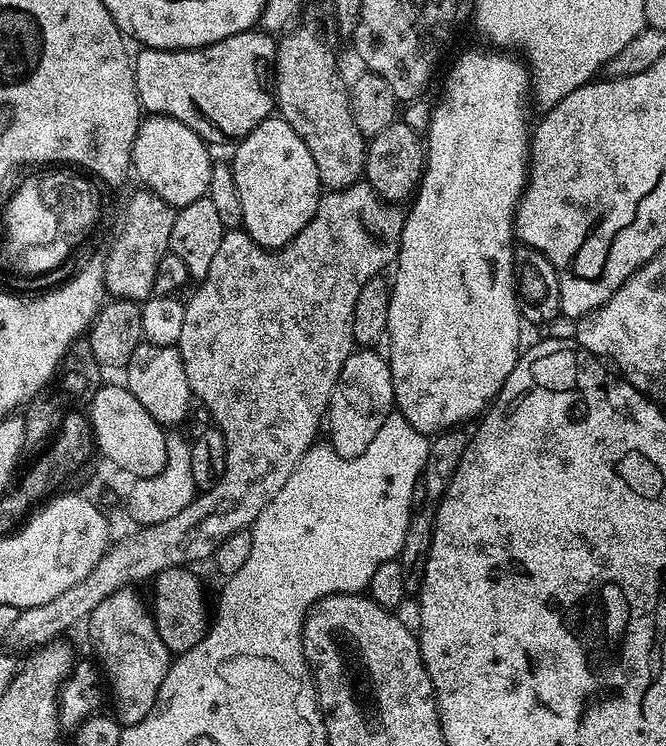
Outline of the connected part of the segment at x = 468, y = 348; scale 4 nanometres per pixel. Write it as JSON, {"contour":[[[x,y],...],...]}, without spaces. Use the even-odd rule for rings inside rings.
{"contour":[[[488,50],[492,52],[464,52],[452,64],[452,69],[448,72],[448,81],[444,84],[444,101],[440,105],[431,109],[428,117],[428,126],[426,129],[426,167],[424,174],[420,178],[420,183],[414,193],[414,199],[411,201],[412,209],[407,209],[404,217],[404,229],[400,235],[400,253],[396,255],[394,261],[394,269],[396,268],[396,281],[393,279],[390,284],[392,297],[390,298],[390,314],[388,315],[388,331],[386,333],[386,345],[388,344],[388,352],[386,351],[386,359],[390,370],[392,371],[392,381],[394,382],[394,394],[396,395],[395,407],[406,418],[406,422],[410,422],[410,426],[414,426],[418,431],[425,434],[435,434],[437,432],[446,432],[450,428],[463,425],[463,420],[479,417],[481,413],[487,409],[488,405],[496,399],[496,395],[502,390],[502,386],[506,382],[506,378],[510,378],[510,370],[514,370],[516,361],[520,359],[522,351],[522,343],[520,344],[520,324],[522,325],[522,317],[520,315],[520,302],[516,290],[516,270],[514,267],[514,217],[516,215],[516,206],[520,202],[520,196],[524,193],[524,189],[528,182],[528,174],[530,171],[530,124],[528,128],[528,100],[530,104],[530,72],[526,67],[523,59],[515,60],[515,55],[505,54],[500,50]]]}

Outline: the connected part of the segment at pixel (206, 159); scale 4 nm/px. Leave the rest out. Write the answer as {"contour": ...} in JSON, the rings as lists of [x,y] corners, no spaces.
{"contour":[[[149,115],[141,119],[140,129],[132,143],[131,171],[144,183],[141,185],[147,191],[179,210],[208,195],[214,165],[208,148],[209,145],[194,134],[190,126],[182,126],[182,122],[169,116]]]}

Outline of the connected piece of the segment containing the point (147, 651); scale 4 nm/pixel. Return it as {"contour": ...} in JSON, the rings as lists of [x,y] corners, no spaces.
{"contour":[[[128,586],[119,588],[105,600],[98,602],[86,621],[92,648],[96,651],[95,659],[106,677],[110,700],[112,696],[116,703],[115,719],[124,726],[137,724],[151,712],[156,701],[156,691],[162,686],[170,663],[168,647],[158,634],[149,605],[145,601],[143,604],[139,594],[134,591],[136,590]]]}

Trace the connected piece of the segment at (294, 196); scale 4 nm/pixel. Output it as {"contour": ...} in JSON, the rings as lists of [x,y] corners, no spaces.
{"contour":[[[269,118],[264,120],[250,135],[235,145],[236,153],[230,159],[230,167],[237,186],[237,194],[242,210],[243,231],[255,244],[269,250],[286,247],[314,218],[320,205],[322,185],[318,178],[318,166],[314,166],[314,158],[310,150],[306,150],[306,142],[294,134],[294,130],[285,120]]]}

